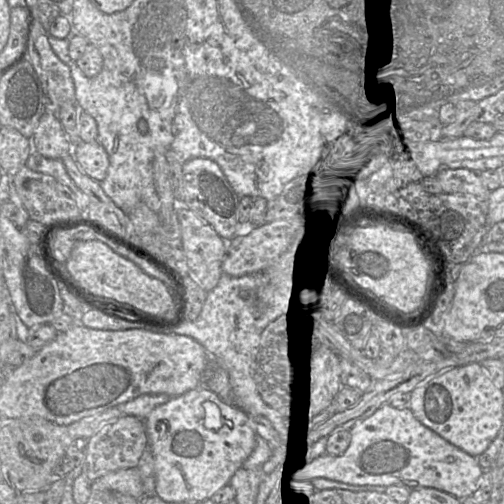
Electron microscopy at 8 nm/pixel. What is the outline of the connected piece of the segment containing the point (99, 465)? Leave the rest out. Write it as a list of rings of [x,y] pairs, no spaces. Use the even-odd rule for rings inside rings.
[[[133,416],[118,418],[85,442],[85,462],[81,471],[88,480],[94,482],[109,472],[137,468],[147,447],[148,436],[144,420]]]

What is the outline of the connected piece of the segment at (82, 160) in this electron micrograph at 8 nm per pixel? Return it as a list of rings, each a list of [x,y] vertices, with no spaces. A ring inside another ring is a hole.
[[[98,142],[73,145],[73,157],[86,175],[99,182],[105,179],[109,157]]]

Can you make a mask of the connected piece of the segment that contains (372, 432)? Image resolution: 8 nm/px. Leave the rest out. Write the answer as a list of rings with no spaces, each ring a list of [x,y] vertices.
[[[387,404],[350,430],[352,440],[349,448],[343,454],[328,454],[319,461],[309,461],[296,472],[287,472],[286,475],[281,475],[273,489],[280,490],[283,495],[293,495],[296,490],[305,485],[321,483],[322,480],[330,479],[352,485],[400,485],[413,489],[435,488],[463,500],[472,496],[480,486],[480,478],[484,471],[477,458],[426,427],[409,408],[400,409],[392,404]]]

